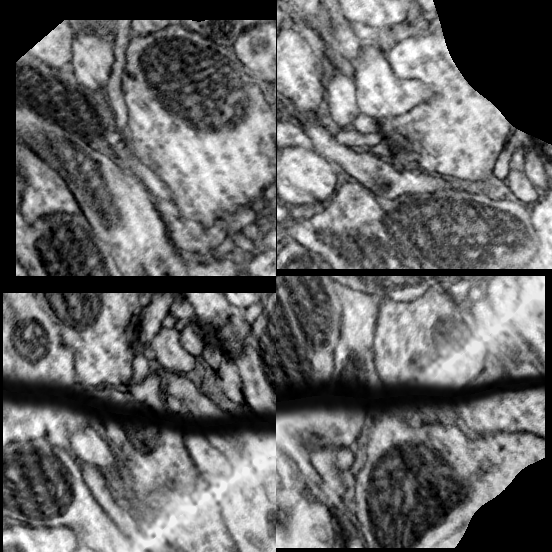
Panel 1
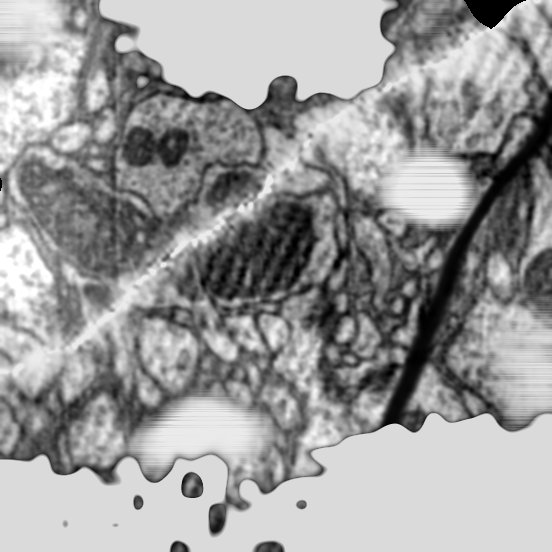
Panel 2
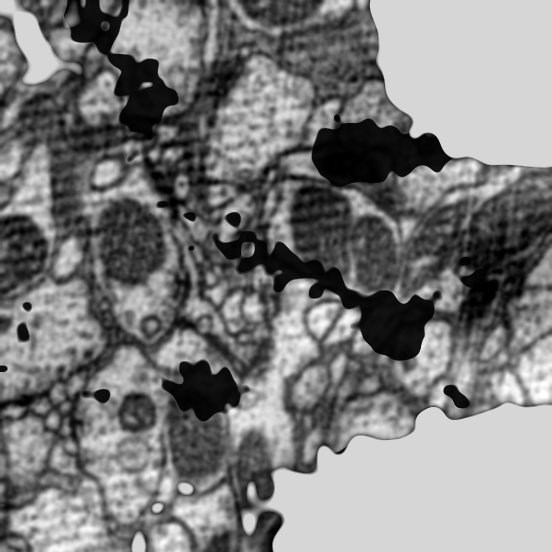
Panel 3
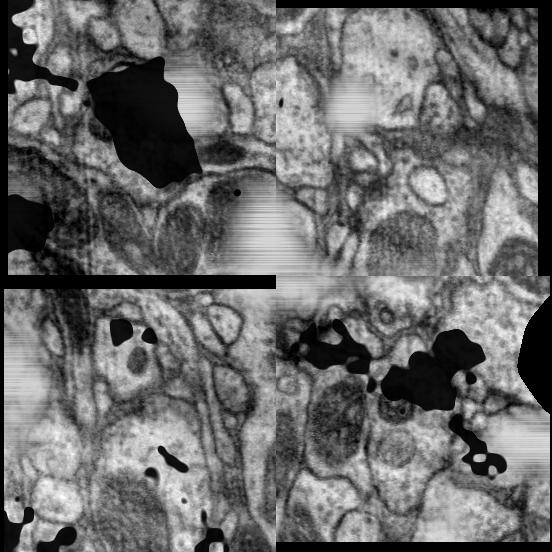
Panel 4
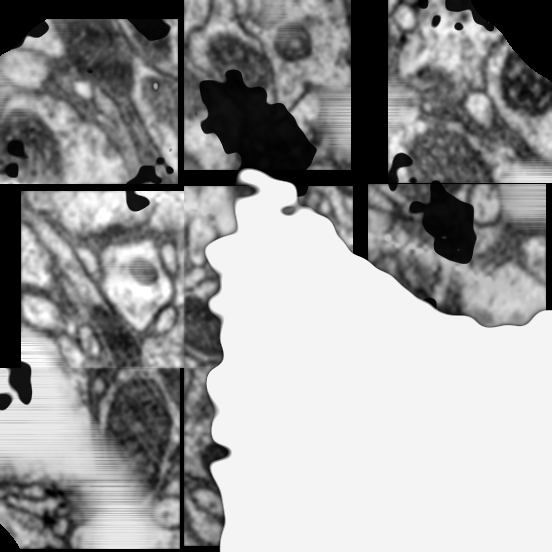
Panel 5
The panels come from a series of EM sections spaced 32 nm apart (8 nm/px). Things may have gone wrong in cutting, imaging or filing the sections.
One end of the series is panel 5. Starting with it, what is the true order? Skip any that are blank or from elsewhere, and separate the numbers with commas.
5, 4, 3, 2, 1

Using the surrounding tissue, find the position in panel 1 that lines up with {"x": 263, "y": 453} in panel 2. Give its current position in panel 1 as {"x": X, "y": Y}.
{"x": 182, "y": 188}

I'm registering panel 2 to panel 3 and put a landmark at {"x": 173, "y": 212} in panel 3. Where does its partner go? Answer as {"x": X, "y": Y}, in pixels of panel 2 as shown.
{"x": 438, "y": 245}

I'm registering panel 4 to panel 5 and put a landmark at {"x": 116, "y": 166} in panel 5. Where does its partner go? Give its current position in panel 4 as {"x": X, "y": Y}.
{"x": 200, "y": 471}

